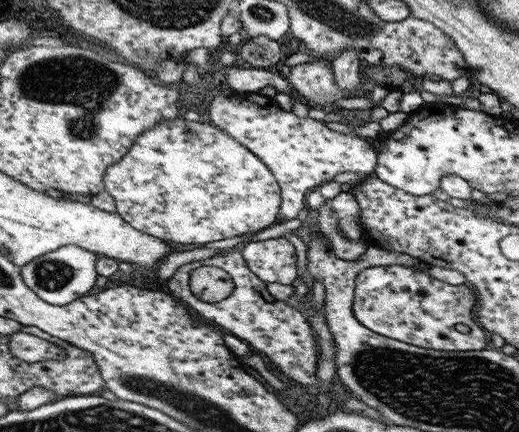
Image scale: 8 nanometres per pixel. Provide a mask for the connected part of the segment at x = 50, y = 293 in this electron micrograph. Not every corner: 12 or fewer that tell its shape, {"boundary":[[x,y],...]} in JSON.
{"boundary":[[62,245],[19,272],[40,300],[64,306],[95,286],[97,256]]}

